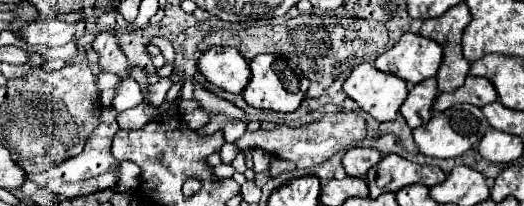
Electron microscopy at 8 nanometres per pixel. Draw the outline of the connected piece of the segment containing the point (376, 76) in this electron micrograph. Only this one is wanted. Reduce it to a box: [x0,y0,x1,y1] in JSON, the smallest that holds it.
[342,63,408,121]

